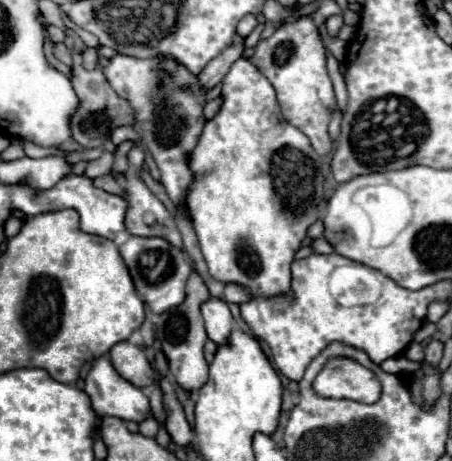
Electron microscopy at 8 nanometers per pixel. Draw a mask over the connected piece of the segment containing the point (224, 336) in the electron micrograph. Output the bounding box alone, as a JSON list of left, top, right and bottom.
[201,298,233,346]

